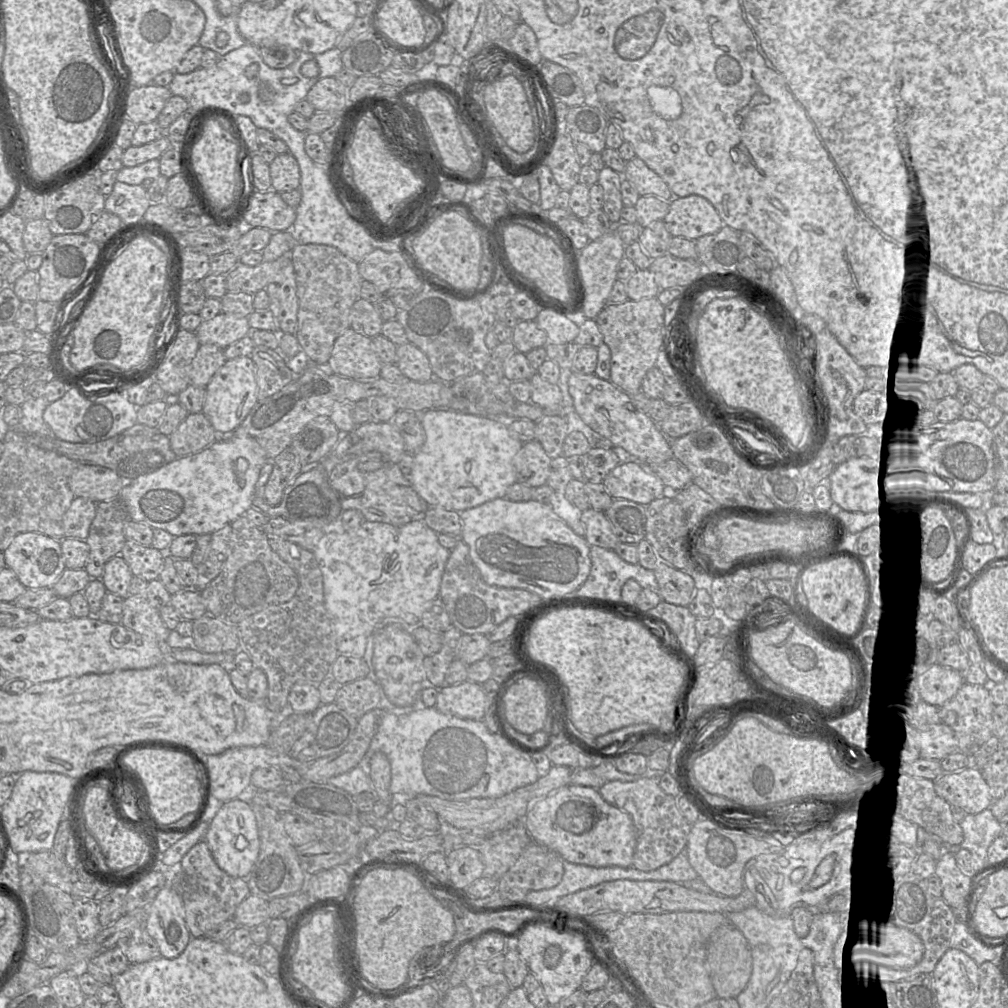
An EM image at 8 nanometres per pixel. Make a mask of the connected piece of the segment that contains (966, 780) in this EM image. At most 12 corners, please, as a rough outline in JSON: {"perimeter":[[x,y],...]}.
{"perimeter":[[973,765],[944,773],[935,792],[952,808],[978,814],[993,800]]}

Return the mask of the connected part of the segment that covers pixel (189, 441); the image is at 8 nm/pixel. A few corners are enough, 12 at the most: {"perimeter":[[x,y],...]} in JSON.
{"perimeter":[[203,412],[189,413],[169,439],[175,455],[197,453],[214,443]]}

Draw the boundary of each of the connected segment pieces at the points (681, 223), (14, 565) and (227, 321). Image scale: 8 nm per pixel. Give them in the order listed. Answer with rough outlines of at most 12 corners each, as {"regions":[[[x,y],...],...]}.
{"regions":[[[699,195],[674,197],[663,222],[692,241],[724,225]],[[17,534],[5,564],[29,589],[50,588],[66,566],[60,545]],[[223,312],[202,320],[200,345],[226,348],[250,333],[247,317]]]}

